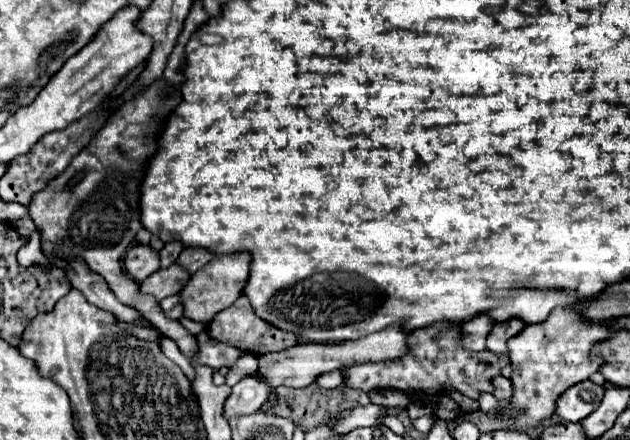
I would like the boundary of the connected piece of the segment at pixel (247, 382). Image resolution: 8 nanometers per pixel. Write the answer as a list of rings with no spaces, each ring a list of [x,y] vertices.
[[[246,377],[232,387],[232,395],[226,401],[226,419],[234,415],[248,415],[260,409],[272,395],[272,387],[260,377]]]

